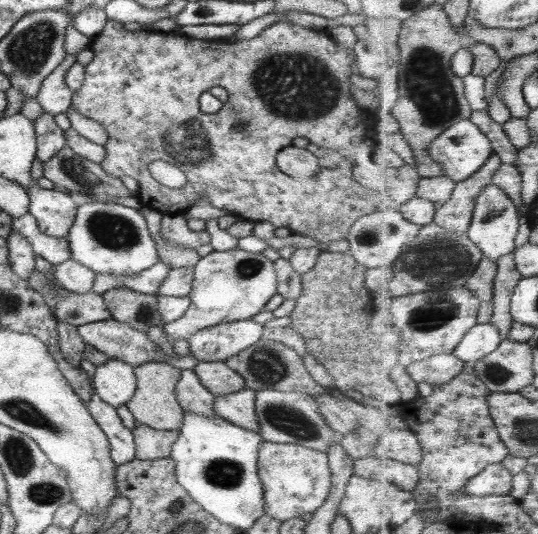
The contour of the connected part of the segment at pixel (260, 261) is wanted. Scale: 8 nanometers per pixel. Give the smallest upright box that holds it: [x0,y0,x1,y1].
[164,248,278,343]

